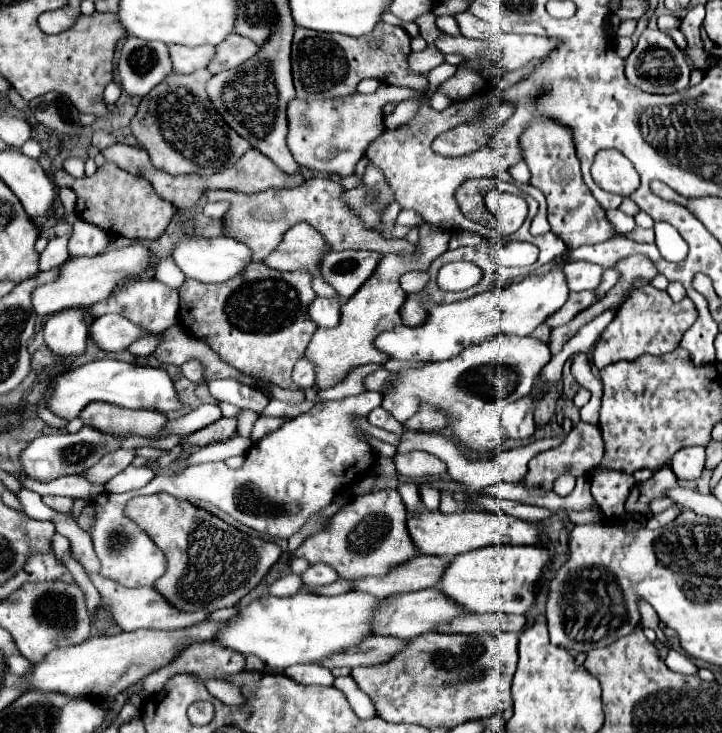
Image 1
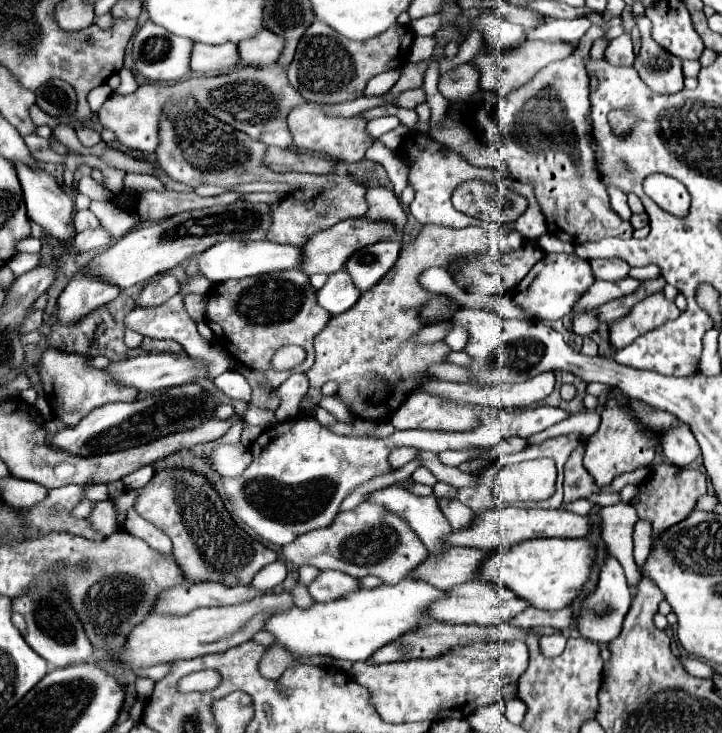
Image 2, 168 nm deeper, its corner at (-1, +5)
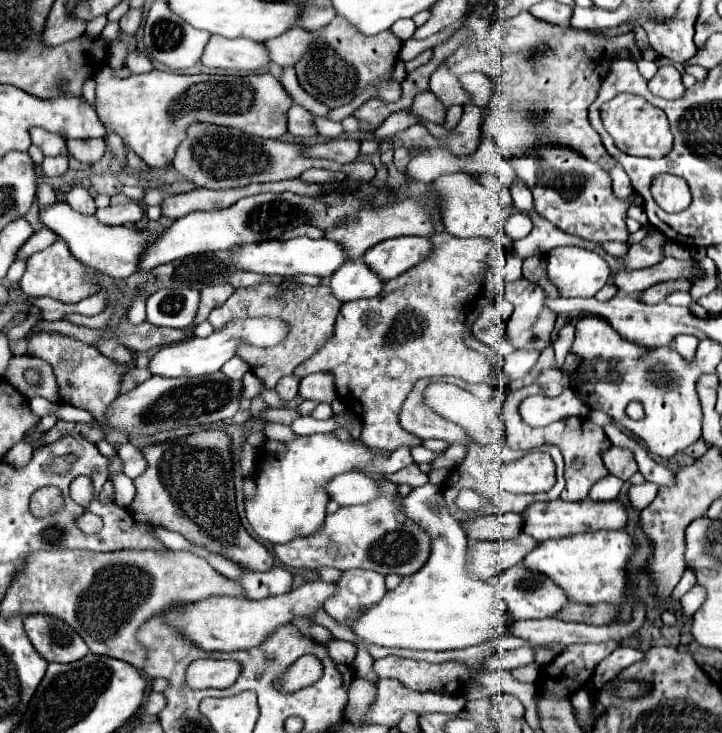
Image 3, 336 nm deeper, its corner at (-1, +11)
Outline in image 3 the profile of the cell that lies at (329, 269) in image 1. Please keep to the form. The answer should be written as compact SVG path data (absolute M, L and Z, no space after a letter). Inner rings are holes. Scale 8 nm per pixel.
M400 236L384 240L364 254L364 262L382 280L396 278L406 268L422 262L430 254L430 240L424 236Z

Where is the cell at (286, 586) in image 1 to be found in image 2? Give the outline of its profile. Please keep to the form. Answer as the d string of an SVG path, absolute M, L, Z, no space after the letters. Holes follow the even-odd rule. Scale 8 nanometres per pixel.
M298 584L296 588L292 588L290 590L290 594L294 594L294 600L296 600L296 606L300 606L300 608L310 608L312 604L314 604L314 598L310 598L310 594L308 594L308 588L304 586L304 584Z

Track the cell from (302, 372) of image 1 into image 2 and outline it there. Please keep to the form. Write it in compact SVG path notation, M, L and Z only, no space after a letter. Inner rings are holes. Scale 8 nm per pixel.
M292 374L282 386L276 388L276 396L280 398L280 406L276 410L276 418L286 422L300 414L300 402L308 392L306 374Z

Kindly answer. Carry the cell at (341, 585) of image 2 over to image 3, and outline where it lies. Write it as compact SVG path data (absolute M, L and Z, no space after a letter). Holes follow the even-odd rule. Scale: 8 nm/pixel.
M346 570L334 582L336 592L324 602L324 610L338 622L348 626L360 608L378 602L384 592L384 576L372 570Z

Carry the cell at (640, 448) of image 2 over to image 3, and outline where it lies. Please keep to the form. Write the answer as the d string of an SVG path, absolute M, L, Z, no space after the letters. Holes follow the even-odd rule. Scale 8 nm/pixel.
M610 446L600 454L608 472L618 476L620 480L628 480L634 474L634 452L622 446Z

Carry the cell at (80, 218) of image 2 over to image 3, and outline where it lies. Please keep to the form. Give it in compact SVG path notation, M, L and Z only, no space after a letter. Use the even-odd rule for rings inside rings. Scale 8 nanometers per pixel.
M74 186L68 194L66 194L66 202L80 214L94 214L96 206L94 206L94 198L92 194L82 188L82 186Z

